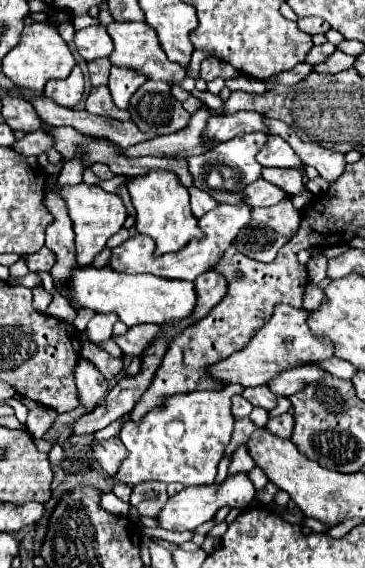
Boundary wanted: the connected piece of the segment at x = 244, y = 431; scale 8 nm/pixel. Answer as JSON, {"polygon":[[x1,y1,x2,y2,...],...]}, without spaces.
{"polygon":[[249,417,237,419,234,423,232,438,225,453,231,455,240,445,246,445,253,432,258,430]]}

